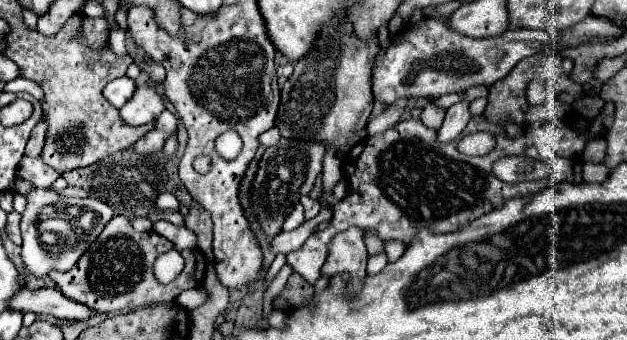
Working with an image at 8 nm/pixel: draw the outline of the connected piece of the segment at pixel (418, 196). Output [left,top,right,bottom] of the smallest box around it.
[288,116,554,284]

